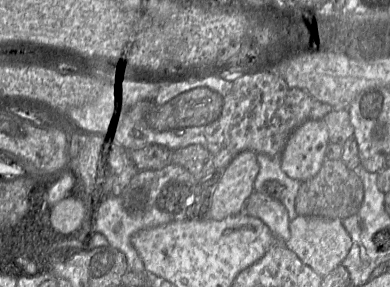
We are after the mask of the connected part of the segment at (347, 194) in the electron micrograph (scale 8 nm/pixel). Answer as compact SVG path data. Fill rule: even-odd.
M325 159L313 178L301 182L295 199L295 210L301 216L343 220L359 211L363 197L363 184L355 171L348 169L341 159Z

